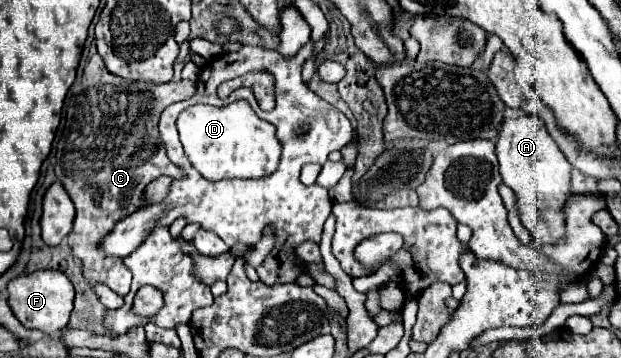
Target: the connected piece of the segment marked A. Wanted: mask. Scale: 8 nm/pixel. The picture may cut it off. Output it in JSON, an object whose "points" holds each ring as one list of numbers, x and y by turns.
{"points":[[506,117,500,131,498,131,498,143,496,143,496,155,500,161,500,175,502,181,516,193,516,209,520,215,522,225,532,235,532,247,538,249,538,243,558,243,558,239,564,235,564,199,570,197,570,163,554,143,554,139,548,135,546,125,538,117]]}

